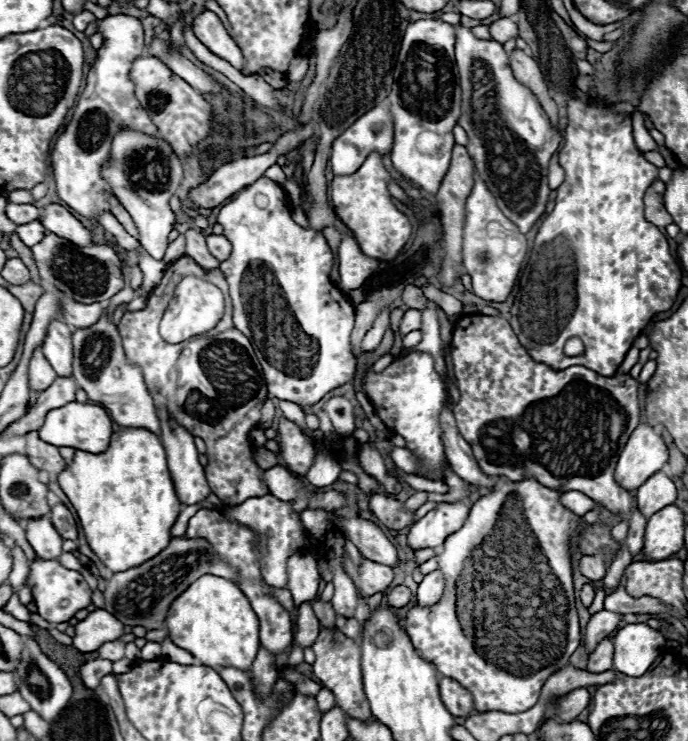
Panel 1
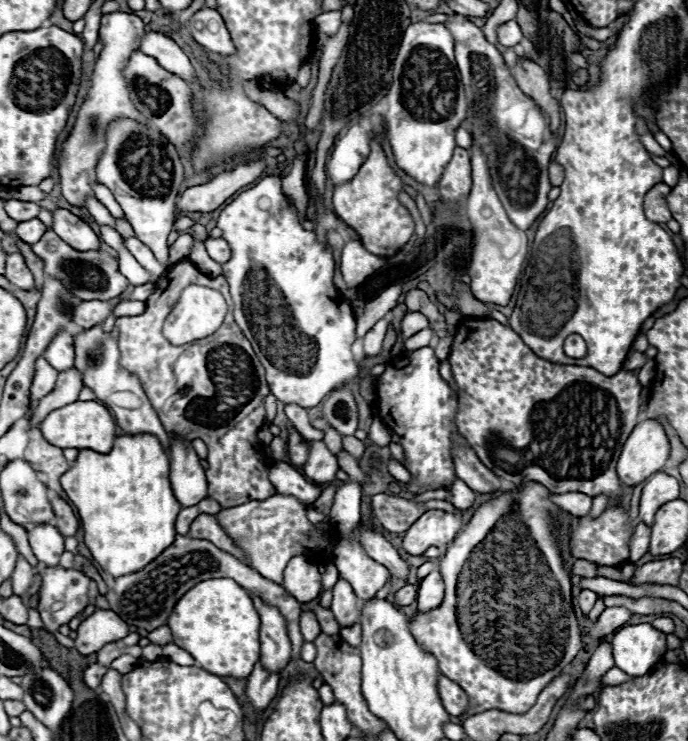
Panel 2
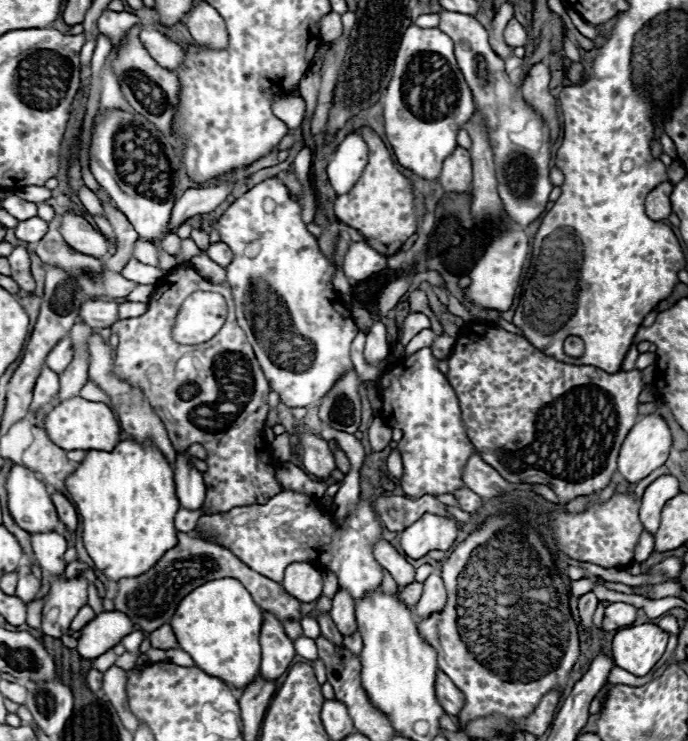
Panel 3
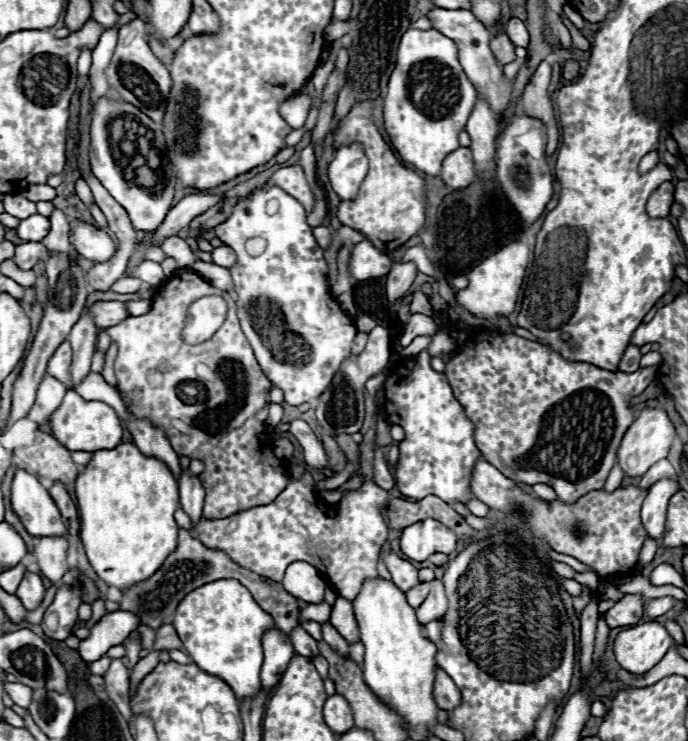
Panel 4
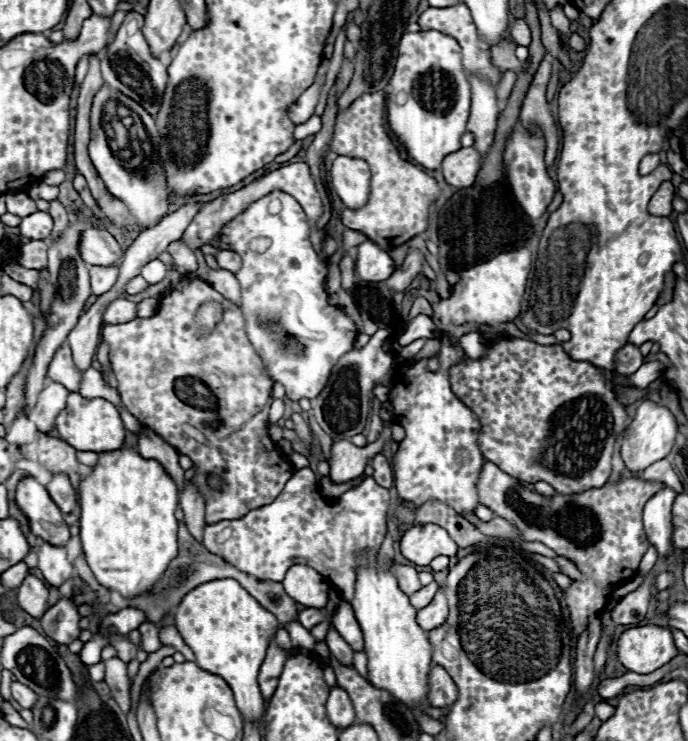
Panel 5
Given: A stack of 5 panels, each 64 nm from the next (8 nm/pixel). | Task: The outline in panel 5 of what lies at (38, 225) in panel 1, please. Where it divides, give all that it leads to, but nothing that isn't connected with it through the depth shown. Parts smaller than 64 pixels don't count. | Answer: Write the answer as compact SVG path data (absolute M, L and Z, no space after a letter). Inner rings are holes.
M38 210L38 212L22 218L22 222L20 222L18 228L20 228L20 234L22 234L24 238L44 240L44 238L48 238L48 236L52 234L52 226L54 226L52 216L50 216L48 212Z

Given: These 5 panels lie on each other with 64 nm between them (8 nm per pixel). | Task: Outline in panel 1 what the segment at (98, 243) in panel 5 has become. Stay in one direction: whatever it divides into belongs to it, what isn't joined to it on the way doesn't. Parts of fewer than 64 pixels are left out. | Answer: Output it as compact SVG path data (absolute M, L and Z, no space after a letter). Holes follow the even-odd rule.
M50 204L46 208L42 208L42 218L40 222L44 224L44 228L76 246L92 246L92 234L88 228L82 226L82 222L78 218L74 218L66 208L58 206L58 204Z

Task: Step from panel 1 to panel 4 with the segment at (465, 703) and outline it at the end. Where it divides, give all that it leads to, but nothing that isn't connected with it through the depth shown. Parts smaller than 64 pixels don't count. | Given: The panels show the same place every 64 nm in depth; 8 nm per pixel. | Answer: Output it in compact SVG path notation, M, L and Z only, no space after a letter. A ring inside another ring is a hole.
M436 668L434 702L442 710L452 710L452 708L456 708L456 704L460 704L460 690L456 688L452 678L442 668Z

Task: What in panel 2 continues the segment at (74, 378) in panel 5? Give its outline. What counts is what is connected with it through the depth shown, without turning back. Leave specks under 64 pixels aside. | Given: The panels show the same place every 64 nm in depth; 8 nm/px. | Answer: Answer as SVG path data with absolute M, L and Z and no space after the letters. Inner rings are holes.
M66 330L58 332L52 344L44 352L46 362L56 368L58 372L64 372L74 366L74 336Z

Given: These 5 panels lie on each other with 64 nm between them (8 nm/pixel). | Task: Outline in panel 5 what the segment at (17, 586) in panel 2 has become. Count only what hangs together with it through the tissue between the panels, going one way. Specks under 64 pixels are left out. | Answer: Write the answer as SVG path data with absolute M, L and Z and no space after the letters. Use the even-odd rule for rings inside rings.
M26 576L18 588L18 604L40 620L48 610L48 588L36 576Z

